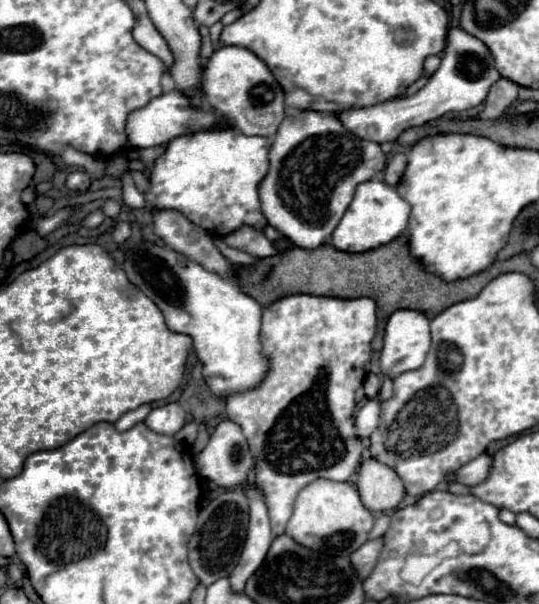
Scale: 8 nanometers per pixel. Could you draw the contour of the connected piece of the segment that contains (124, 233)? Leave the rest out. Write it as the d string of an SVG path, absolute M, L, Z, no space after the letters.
M126 222L118 223L114 228L112 235L117 245L124 243L131 236L131 225Z

